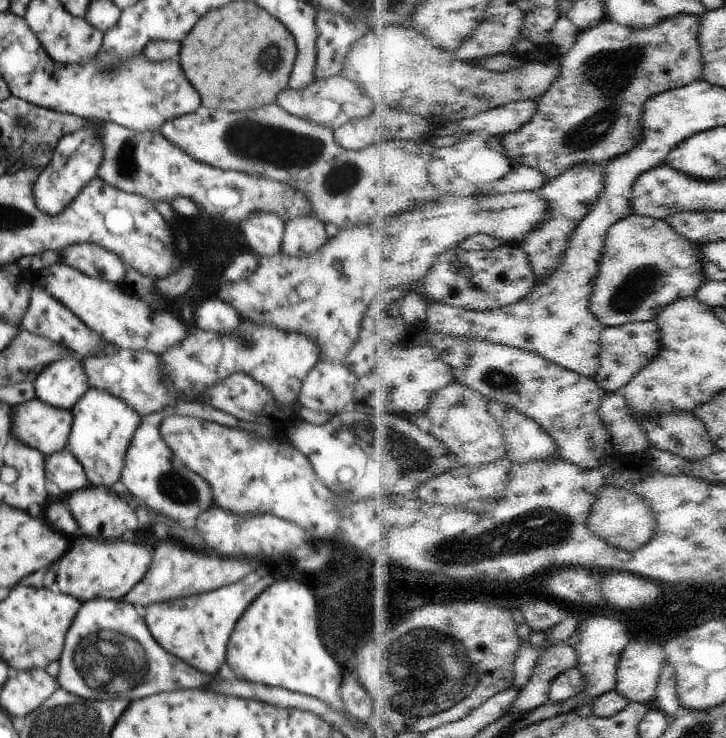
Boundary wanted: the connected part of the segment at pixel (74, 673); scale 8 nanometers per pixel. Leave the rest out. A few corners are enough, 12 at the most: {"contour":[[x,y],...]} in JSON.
{"contour":[[123,599],[82,603],[59,686],[90,701],[204,688]]}

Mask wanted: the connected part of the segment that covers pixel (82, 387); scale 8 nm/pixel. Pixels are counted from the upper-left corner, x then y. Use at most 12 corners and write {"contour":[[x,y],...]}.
{"contour":[[70,352],[33,383],[45,404],[71,410],[89,388]]}

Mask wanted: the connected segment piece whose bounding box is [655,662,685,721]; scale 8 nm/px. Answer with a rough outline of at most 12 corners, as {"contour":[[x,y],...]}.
{"contour":[[667,663],[655,706],[672,721],[685,711],[677,668]]}

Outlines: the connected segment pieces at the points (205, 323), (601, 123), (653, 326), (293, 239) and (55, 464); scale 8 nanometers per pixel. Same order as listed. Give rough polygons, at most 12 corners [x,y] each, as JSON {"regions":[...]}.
{"regions":[[[218,298],[194,310],[202,330],[234,330],[238,312]],[[703,20],[580,32],[504,138],[548,182],[647,138],[648,102],[705,80]],[[660,326],[606,328],[598,383],[624,390],[660,355]],[[312,215],[285,222],[281,252],[311,255],[328,240]],[[67,449],[46,455],[47,479],[65,496],[86,488],[84,468]]]}

